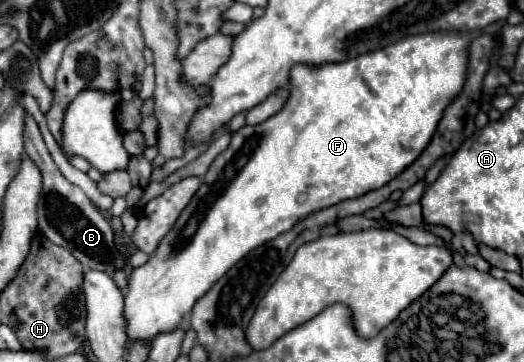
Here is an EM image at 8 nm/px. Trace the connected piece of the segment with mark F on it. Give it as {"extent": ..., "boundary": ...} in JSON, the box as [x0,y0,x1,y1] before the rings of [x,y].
{"extent":[124,32,472,340],"boundary":[[[426,32],[426,34],[406,36],[406,38],[402,38],[394,44],[388,44],[380,50],[372,50],[372,52],[360,54],[360,56],[344,60],[344,62],[326,62],[322,66],[296,64],[290,72],[292,88],[290,88],[290,98],[288,98],[286,106],[278,114],[270,116],[266,122],[256,124],[256,126],[242,126],[238,132],[232,134],[230,146],[224,152],[220,152],[216,156],[216,160],[210,164],[210,168],[204,176],[204,184],[194,194],[190,204],[184,208],[176,226],[160,242],[156,254],[150,258],[150,262],[146,262],[146,266],[132,270],[132,274],[128,278],[130,290],[126,294],[126,306],[124,306],[124,314],[128,320],[128,338],[130,340],[152,340],[154,334],[160,334],[162,330],[174,330],[174,326],[180,326],[182,320],[188,316],[194,302],[198,298],[202,298],[202,294],[206,294],[206,290],[210,290],[210,286],[218,278],[222,278],[222,274],[226,274],[226,270],[230,270],[230,266],[234,266],[238,260],[242,260],[250,250],[262,246],[262,242],[274,240],[282,232],[288,232],[300,218],[306,218],[314,210],[322,210],[322,208],[328,208],[342,200],[358,198],[358,196],[366,194],[368,190],[382,188],[386,182],[390,182],[390,178],[396,178],[406,166],[410,166],[410,162],[414,162],[414,158],[418,158],[418,154],[422,154],[422,150],[428,146],[448,104],[454,98],[458,98],[458,94],[462,92],[462,86],[466,82],[466,50],[470,46],[470,38],[472,38],[472,32]]]}

